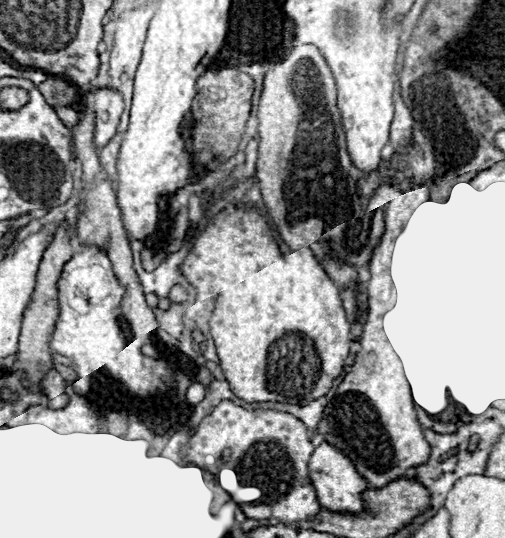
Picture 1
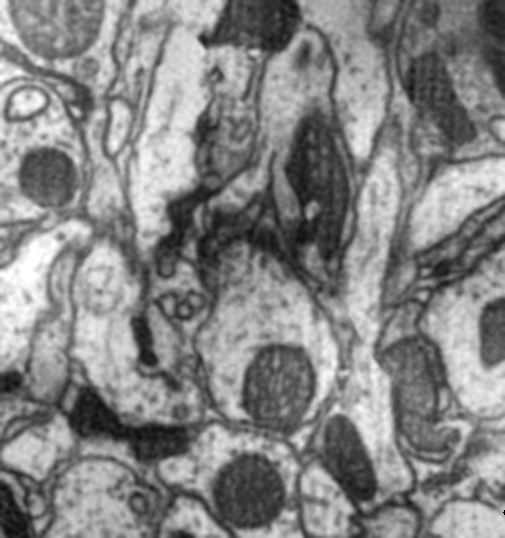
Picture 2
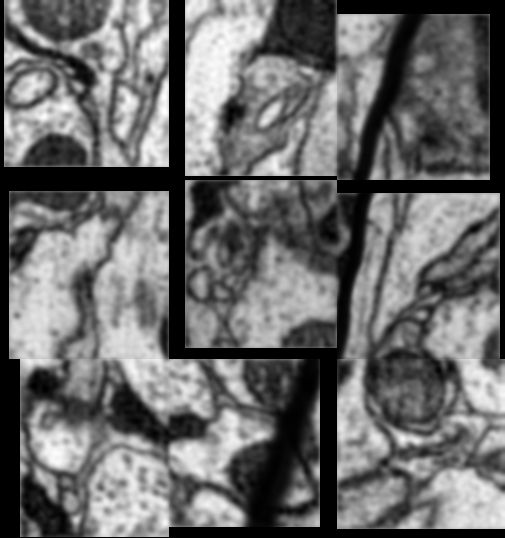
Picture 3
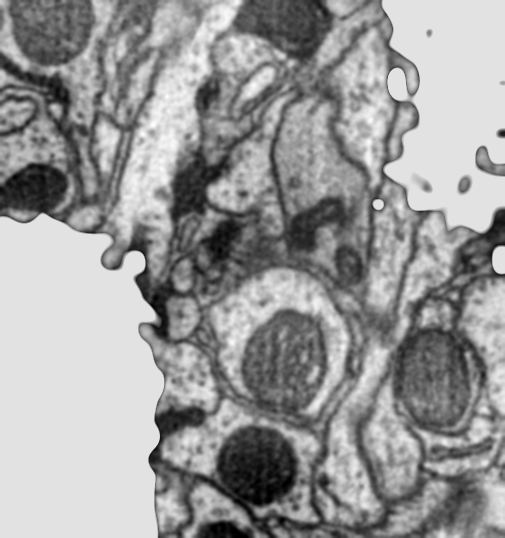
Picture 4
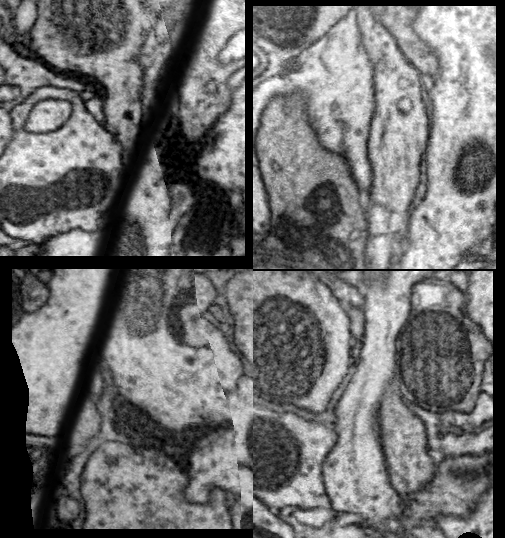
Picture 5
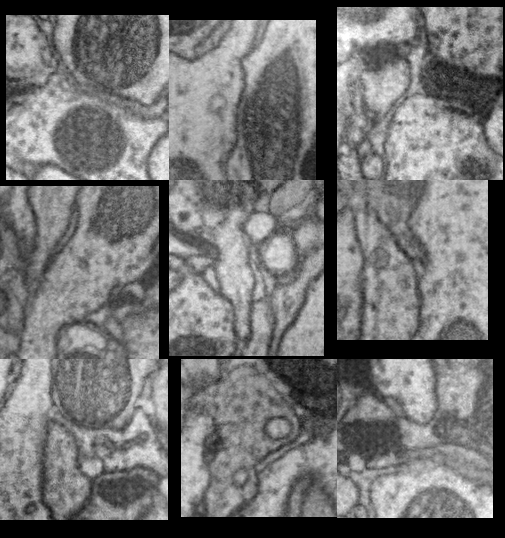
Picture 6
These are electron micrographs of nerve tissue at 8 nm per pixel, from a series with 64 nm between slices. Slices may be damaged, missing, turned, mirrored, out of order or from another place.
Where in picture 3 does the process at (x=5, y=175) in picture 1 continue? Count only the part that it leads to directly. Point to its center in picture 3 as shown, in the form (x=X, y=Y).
(x=15, y=156)

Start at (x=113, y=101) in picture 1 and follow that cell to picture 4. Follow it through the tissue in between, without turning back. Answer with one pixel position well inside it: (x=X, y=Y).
(x=107, y=142)

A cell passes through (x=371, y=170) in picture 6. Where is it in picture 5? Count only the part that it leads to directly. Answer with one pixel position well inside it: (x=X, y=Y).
(x=67, y=509)

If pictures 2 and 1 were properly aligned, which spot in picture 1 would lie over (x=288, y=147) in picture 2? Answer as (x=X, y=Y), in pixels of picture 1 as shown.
(x=292, y=166)

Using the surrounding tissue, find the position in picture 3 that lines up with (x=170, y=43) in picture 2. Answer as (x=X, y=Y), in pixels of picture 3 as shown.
(x=195, y=33)

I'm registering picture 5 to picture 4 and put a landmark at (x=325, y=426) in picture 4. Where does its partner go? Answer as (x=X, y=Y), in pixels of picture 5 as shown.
(x=329, y=411)

